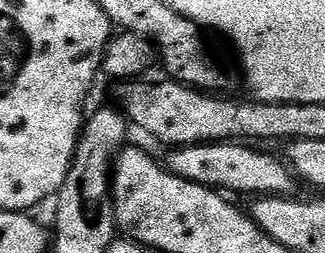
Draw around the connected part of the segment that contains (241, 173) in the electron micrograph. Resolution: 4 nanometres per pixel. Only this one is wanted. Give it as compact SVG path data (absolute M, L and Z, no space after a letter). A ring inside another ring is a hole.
M209 143L176 147L166 160L166 167L174 175L190 183L206 185L217 191L232 193L256 193L260 197L287 197L295 194L297 178L283 160L259 153L259 148L244 143Z

